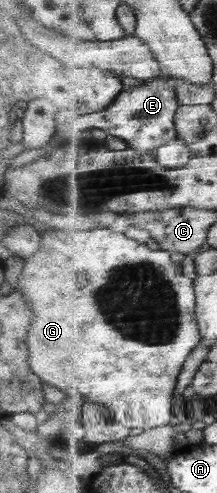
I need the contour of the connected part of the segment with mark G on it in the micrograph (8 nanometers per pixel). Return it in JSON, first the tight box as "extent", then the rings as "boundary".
{"extent":[16,228,201,431],"boundary":[[[96,228],[85,231],[63,231],[45,229],[40,236],[38,250],[27,257],[16,281],[16,289],[23,294],[29,304],[33,317],[27,329],[25,340],[28,353],[28,366],[33,374],[39,377],[44,387],[53,396],[81,395],[87,403],[104,404],[112,412],[117,423],[129,428],[142,428],[148,431],[168,425],[173,420],[173,394],[181,371],[188,362],[189,355],[201,343],[199,322],[197,322],[197,298],[195,280],[179,274],[179,266],[171,260],[169,251],[149,250],[146,244],[127,238],[125,234],[115,232],[110,228]]]}

